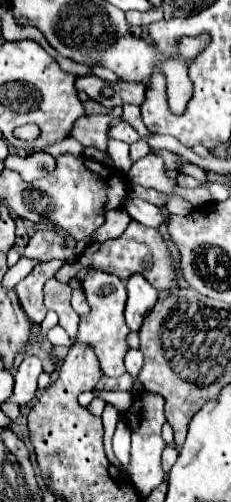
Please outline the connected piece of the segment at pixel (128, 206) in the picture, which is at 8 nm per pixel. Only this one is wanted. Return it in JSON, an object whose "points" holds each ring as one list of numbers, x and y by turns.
{"points":[[129,199,125,203,125,211,129,211,135,221,147,227,159,227,161,223,165,223,165,215,159,211,159,207,141,199]]}

